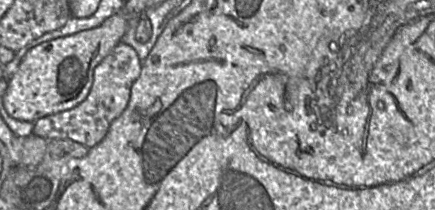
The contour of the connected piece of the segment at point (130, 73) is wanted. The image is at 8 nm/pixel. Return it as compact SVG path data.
M119 42L110 53L95 67L93 84L88 96L77 106L34 122L32 134L51 139L69 139L87 148L100 143L106 136L112 122L126 108L134 81L139 77L142 61L129 45Z

